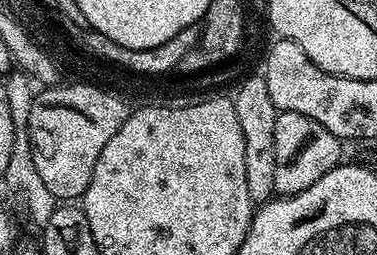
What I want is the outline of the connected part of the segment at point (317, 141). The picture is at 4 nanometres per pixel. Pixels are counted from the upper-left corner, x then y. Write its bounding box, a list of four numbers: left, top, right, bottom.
[274,111,342,197]

